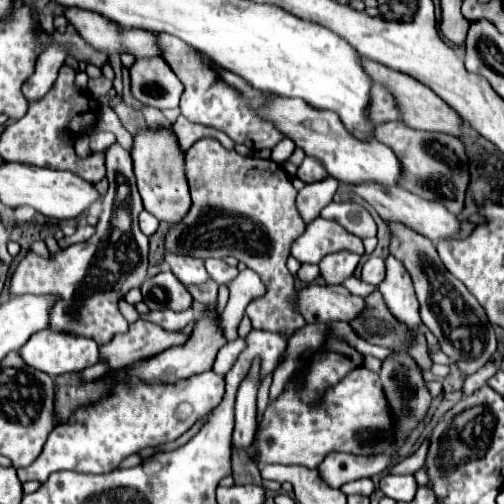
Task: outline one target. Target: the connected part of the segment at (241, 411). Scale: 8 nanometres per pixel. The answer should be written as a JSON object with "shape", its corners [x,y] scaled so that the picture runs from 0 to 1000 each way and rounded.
{"shape":[[[504,712],[468,784],[468,843],[464,843],[460,879],[480,891],[488,891],[504,871],[512,768],[516,768],[516,712]]]}

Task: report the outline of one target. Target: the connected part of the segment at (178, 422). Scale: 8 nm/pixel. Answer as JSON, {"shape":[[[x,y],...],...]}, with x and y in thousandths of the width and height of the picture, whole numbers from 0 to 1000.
{"shape":[[[409,736],[397,744],[385,744],[369,756],[353,756],[345,764],[290,764],[282,756],[258,756],[254,764],[234,764],[218,788],[202,788],[194,804],[183,804],[179,812],[155,812],[139,839],[111,843],[103,859],[95,863],[95,875],[87,883],[87,895],[79,907],[36,935],[40,954],[79,954],[87,958],[99,938],[107,935],[151,935],[151,938],[218,938],[238,927],[238,919],[290,887],[313,887],[325,879],[337,879],[353,871],[361,859],[369,859],[397,827],[405,827],[413,815],[421,815],[433,796],[444,788],[444,748],[429,744],[425,736]]]}

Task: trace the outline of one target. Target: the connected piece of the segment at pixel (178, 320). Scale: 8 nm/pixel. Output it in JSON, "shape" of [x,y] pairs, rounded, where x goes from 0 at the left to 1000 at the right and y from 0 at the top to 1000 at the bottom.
{"shape":[[[377,613],[369,617],[298,617],[294,625],[282,625],[282,633],[294,633],[302,641],[317,641],[317,649],[325,653],[365,653],[381,635]]]}

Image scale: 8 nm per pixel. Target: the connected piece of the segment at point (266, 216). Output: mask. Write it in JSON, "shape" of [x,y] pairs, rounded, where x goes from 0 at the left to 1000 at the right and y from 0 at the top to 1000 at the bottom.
{"shape":[[[397,276],[369,300],[369,343],[381,387],[381,411],[365,435],[337,446],[325,470],[325,498],[365,510],[433,510],[452,506],[488,522],[508,538],[532,569],[524,593],[508,593],[488,609],[488,625],[500,633],[504,653],[556,661],[575,673],[583,657],[607,645],[579,613],[579,589],[587,585],[583,550],[567,530],[575,506],[575,482],[603,458],[607,442],[587,415],[587,387],[575,351],[560,327],[516,315],[480,312],[464,296],[444,296],[429,276]]]}

